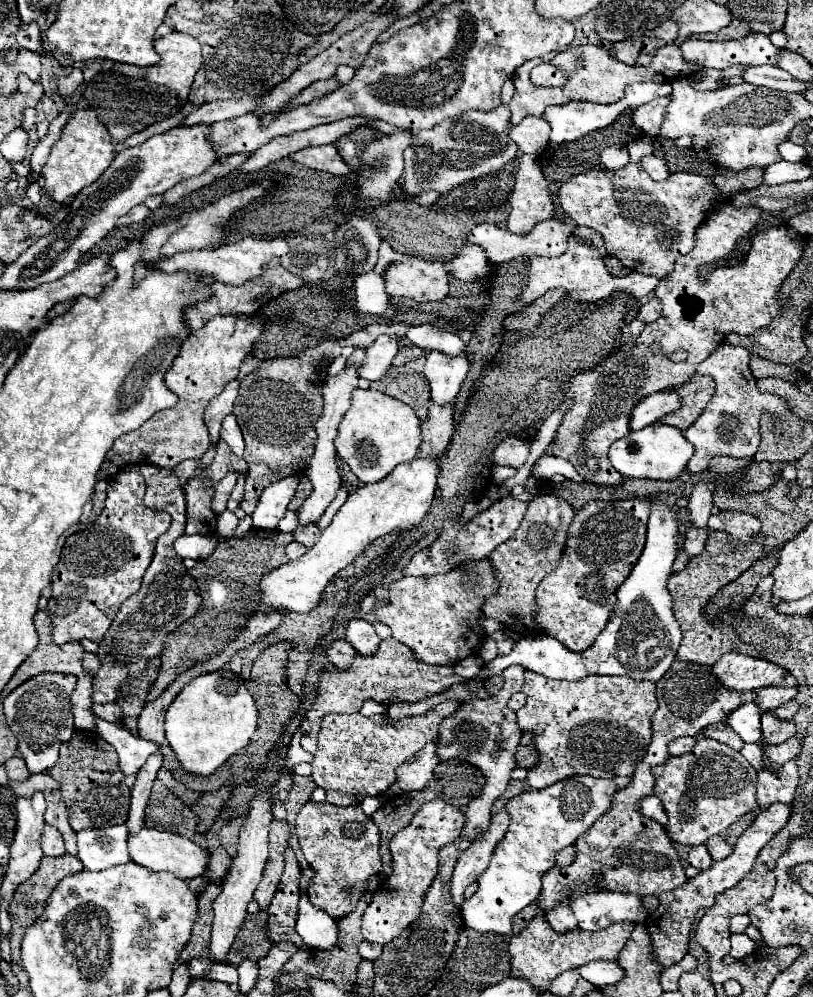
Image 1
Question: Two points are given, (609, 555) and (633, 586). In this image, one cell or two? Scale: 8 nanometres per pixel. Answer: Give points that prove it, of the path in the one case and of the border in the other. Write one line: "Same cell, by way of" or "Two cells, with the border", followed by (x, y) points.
Two cells, with the border (585, 650), (592, 645), (608, 624), (617, 601), (616, 591), (626, 581), (630, 571), (638, 562), (644, 550), (647, 539), (650, 503)

